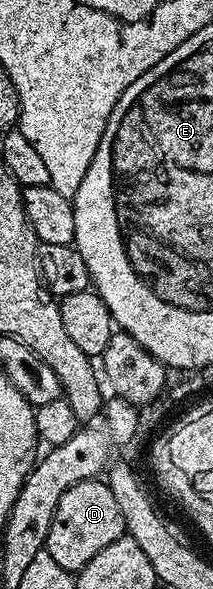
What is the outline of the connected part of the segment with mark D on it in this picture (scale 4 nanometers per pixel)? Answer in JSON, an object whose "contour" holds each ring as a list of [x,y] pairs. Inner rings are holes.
{"contour":[[[102,478],[86,479],[61,493],[61,501],[57,501],[57,509],[53,513],[53,521],[49,525],[49,537],[45,550],[61,569],[77,573],[105,549],[105,545],[113,545],[125,534],[121,509],[117,509],[117,497],[113,497],[110,487]]]}

